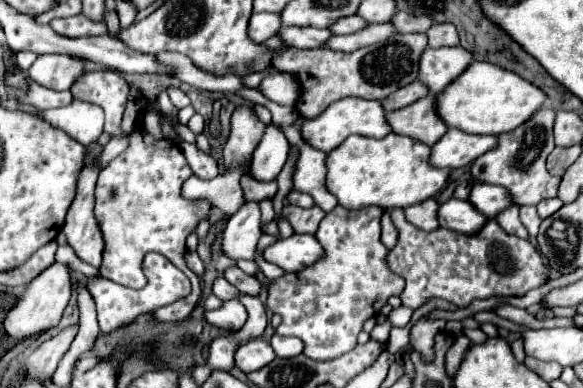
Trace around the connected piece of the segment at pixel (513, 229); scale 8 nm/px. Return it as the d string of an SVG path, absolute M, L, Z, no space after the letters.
M508 207L506 211L500 211L496 215L496 223L510 235L516 235L520 239L528 239L528 231L526 227L520 225L520 219L518 219L518 207Z

